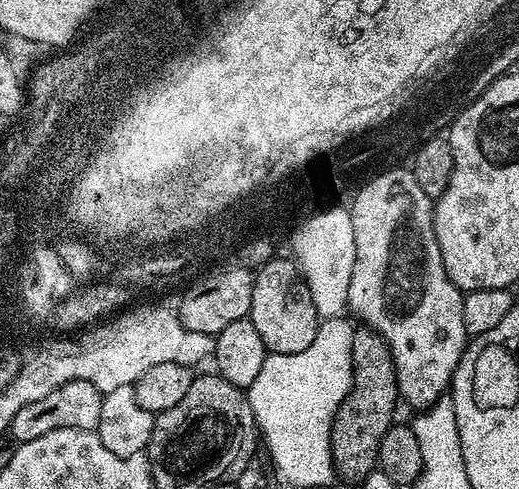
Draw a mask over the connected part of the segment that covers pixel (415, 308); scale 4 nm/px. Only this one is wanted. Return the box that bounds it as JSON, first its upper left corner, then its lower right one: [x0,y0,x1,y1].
[347,172,470,410]

